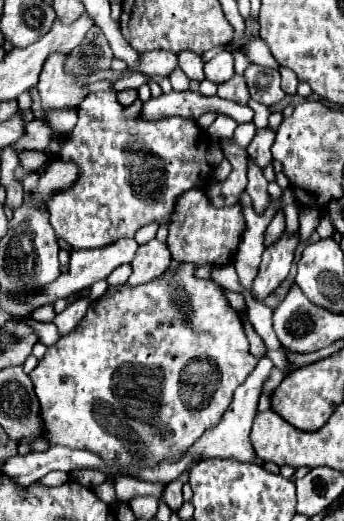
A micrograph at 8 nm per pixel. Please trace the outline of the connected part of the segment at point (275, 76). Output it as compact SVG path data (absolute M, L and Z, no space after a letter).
M252 64L252 66L248 66L244 76L248 82L250 96L264 106L274 106L276 102L280 102L286 96L280 88L280 72L274 68Z

